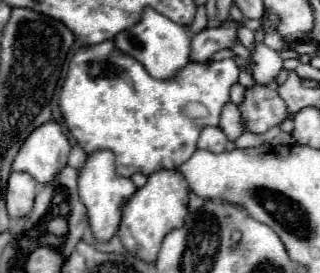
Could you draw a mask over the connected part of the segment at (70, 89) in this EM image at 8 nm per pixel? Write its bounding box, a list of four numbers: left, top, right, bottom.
[59,41,239,177]

